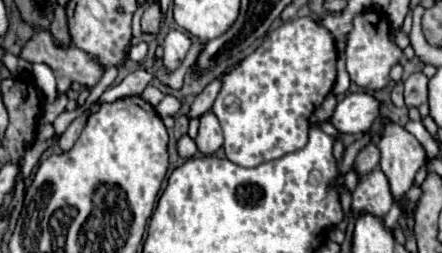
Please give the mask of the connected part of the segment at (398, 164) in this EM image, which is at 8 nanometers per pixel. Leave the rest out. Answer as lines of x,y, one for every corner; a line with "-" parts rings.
394,122
382,124
378,148
382,152
380,168
390,180
394,200
400,200
412,188
414,174
424,164
424,148
410,132

